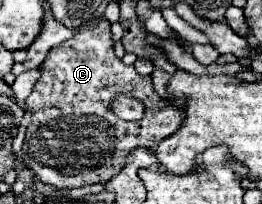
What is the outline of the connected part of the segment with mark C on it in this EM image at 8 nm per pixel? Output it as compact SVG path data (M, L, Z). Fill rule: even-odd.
M100 16L98 22L88 20L74 30L76 34L70 40L60 46L54 46L48 52L46 60L40 66L42 76L24 104L32 118L22 146L22 162L26 168L32 170L34 176L38 176L40 182L56 188L84 188L110 180L110 176L120 172L120 168L126 164L130 148L154 148L160 140L164 140L164 136L170 136L180 126L180 112L176 112L172 104L168 104L156 94L152 78L138 74L134 66L126 66L114 54L110 22L106 20L106 16ZM120 94L128 94L144 104L144 116L140 120L126 122L112 112L112 102Z

